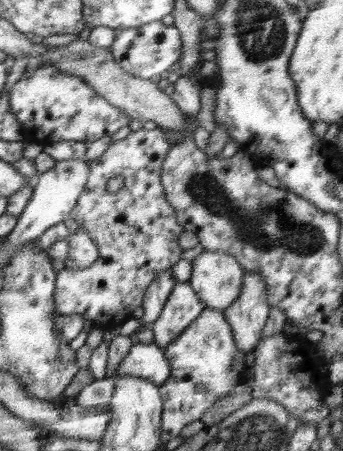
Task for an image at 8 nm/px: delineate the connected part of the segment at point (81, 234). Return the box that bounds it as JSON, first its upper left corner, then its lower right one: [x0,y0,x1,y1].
[64,227,99,271]

